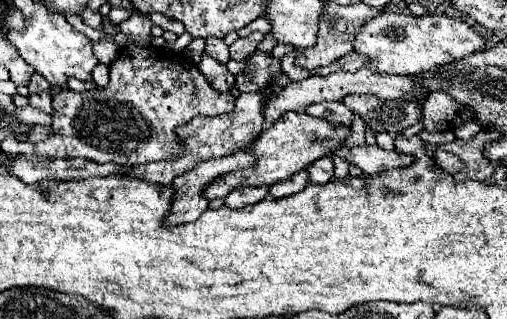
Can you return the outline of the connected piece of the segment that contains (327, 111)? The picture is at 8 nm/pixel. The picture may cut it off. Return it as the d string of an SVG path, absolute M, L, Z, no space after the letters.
M339 100L339 102L327 102L327 104L311 104L307 114L327 120L333 126L351 126L353 124L353 112Z

